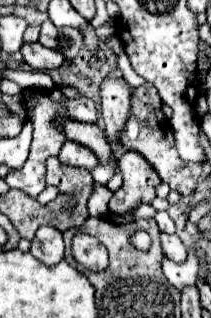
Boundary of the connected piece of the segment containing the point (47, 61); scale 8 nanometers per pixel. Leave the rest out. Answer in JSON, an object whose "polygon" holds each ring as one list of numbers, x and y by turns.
{"polygon":[[39,42,23,44,21,54,23,54,23,60,35,70,55,70,65,62,65,56,61,52,43,48]]}

